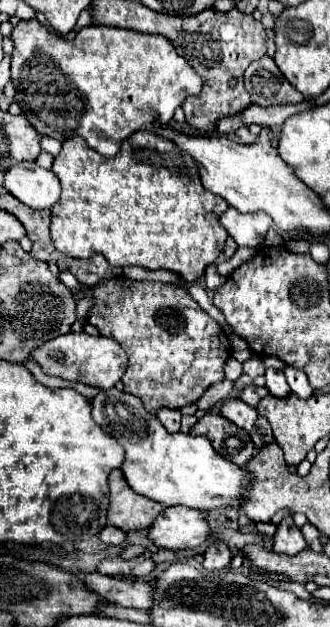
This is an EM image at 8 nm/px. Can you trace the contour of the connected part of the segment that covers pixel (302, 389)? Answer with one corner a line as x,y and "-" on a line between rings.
285,366
285,378
291,386
291,392
297,394
299,398
309,398
313,394
309,382
307,382
307,376
299,370
299,368
291,368
291,366

